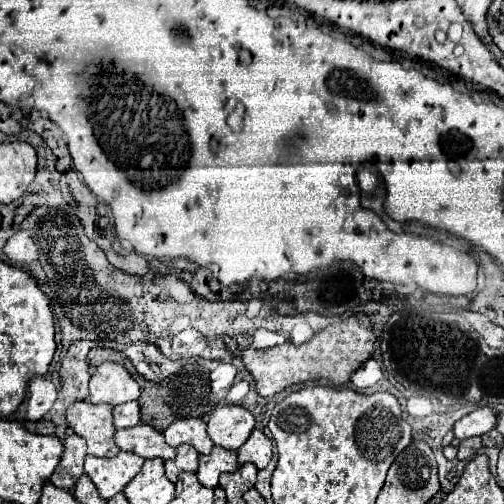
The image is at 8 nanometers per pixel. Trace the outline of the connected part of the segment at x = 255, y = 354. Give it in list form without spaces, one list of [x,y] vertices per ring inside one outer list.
[[[347,318],[343,322],[331,324],[323,330],[319,330],[309,342],[295,346],[291,342],[285,342],[281,346],[273,346],[267,350],[253,350],[245,348],[241,352],[241,360],[245,364],[245,370],[255,380],[255,392],[259,396],[275,396],[277,392],[283,392],[285,388],[293,384],[313,382],[313,380],[329,380],[335,386],[343,386],[349,382],[351,374],[371,358],[375,350],[375,334],[371,328],[359,326],[355,318]]]

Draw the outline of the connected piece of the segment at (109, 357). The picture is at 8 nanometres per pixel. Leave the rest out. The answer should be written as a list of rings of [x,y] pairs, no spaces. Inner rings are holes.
[[[93,348],[93,350],[89,352],[87,360],[89,360],[91,366],[99,366],[99,364],[103,364],[103,362],[115,362],[115,364],[121,364],[121,366],[125,366],[125,368],[129,370],[131,376],[137,372],[137,370],[133,368],[133,364],[131,364],[121,352],[109,350],[109,348]]]

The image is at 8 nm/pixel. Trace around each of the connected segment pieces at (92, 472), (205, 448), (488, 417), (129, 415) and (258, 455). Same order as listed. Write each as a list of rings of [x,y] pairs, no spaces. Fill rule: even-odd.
[[[119,452],[113,458],[85,458],[85,474],[93,480],[99,490],[99,496],[109,500],[115,494],[123,492],[123,488],[137,476],[143,466],[143,458],[133,452]]]
[[[181,418],[175,420],[165,432],[165,442],[173,448],[177,448],[179,444],[189,444],[193,446],[199,454],[209,454],[213,448],[213,442],[207,436],[205,430],[205,422],[199,418]]]
[[[479,406],[473,412],[469,412],[467,416],[463,416],[453,426],[453,434],[455,434],[457,440],[465,440],[465,438],[471,438],[471,436],[481,436],[481,434],[495,428],[495,420],[497,420],[497,414],[491,408]]]
[[[129,402],[129,404],[119,404],[113,408],[113,420],[115,428],[131,428],[141,422],[139,418],[139,404]]]
[[[253,430],[249,440],[237,450],[239,454],[239,464],[245,464],[245,462],[251,462],[255,464],[259,470],[265,468],[269,462],[271,462],[271,440],[261,432],[261,430]]]

